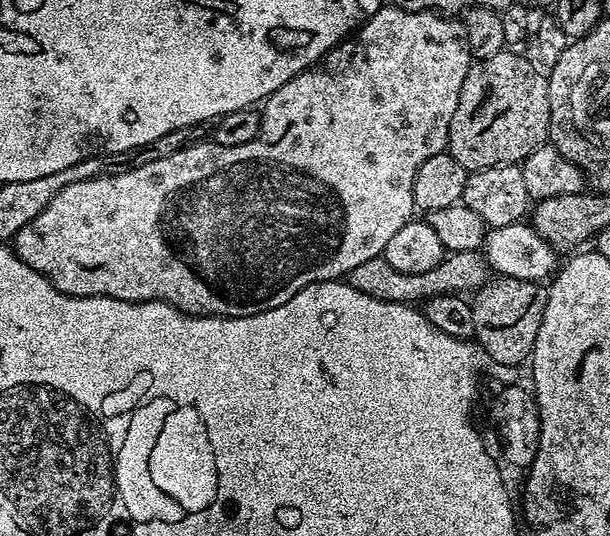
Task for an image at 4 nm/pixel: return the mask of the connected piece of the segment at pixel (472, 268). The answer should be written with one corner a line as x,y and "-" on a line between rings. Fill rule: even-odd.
454,252
444,257
437,266
429,271
403,272
389,265
383,256
361,262
353,270
347,272
346,283
362,293
369,294
379,300
398,304
415,304
431,296
448,294
471,294
483,287
489,279
486,259
474,252
-
468,292
468,293
467,293
-
419,300
418,302
415,302

